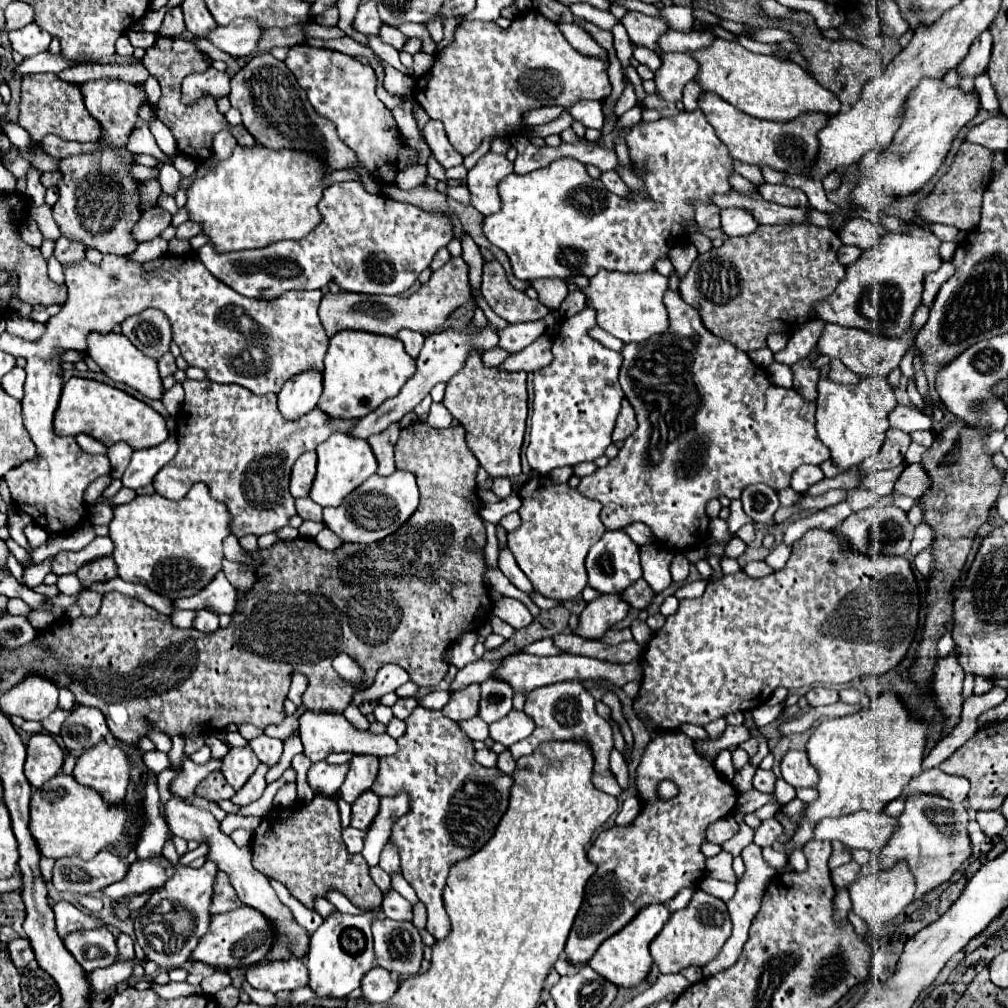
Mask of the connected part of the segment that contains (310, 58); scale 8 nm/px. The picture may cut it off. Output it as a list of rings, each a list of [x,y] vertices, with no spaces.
[[[301,45],[297,49],[289,49],[285,65],[289,67],[289,71],[295,75],[295,79],[299,81],[301,89],[305,89],[307,99],[311,101],[311,105],[317,109],[317,113],[321,113],[323,117],[331,119],[337,127],[339,137],[357,153],[361,165],[377,179],[381,179],[383,183],[393,183],[397,173],[405,167],[409,167],[409,161],[417,161],[417,151],[413,151],[405,139],[399,135],[397,125],[391,117],[391,111],[377,99],[375,95],[375,71],[359,61],[355,61],[349,55],[337,53],[337,51],[329,51],[329,49],[317,49],[317,47],[309,47],[309,45]]]

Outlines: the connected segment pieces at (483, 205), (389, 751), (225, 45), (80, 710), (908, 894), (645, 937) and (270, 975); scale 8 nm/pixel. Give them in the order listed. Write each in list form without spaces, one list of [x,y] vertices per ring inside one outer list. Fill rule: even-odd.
[[[493,151],[483,155],[467,173],[471,207],[483,215],[497,213],[497,209],[501,209],[501,199],[497,197],[497,181],[509,173],[513,173],[513,163],[507,161],[505,155],[497,155]]]
[[[305,711],[299,719],[299,737],[303,743],[303,753],[311,759],[311,763],[327,759],[331,753],[343,753],[343,751],[353,751],[353,753],[365,753],[365,755],[375,755],[375,757],[385,757],[393,755],[397,751],[397,741],[393,737],[385,735],[373,735],[369,731],[357,731],[343,715],[337,713],[315,713],[315,711]]]
[[[237,19],[231,21],[227,27],[213,29],[207,39],[231,57],[249,57],[255,55],[263,31],[265,29],[251,19]]]
[[[75,707],[61,725],[61,739],[71,751],[87,751],[105,739],[109,727],[95,707]]]
[[[897,865],[897,869],[887,869],[885,873],[871,873],[867,877],[855,879],[853,885],[849,885],[849,897],[851,897],[851,911],[861,917],[869,931],[879,933],[887,921],[893,921],[903,909],[913,901],[913,877],[909,877],[909,869],[905,865]]]
[[[649,905],[645,907],[627,927],[623,927],[619,933],[609,937],[601,947],[595,951],[595,955],[589,961],[589,967],[597,971],[601,977],[617,985],[619,989],[631,989],[637,987],[651,971],[653,957],[649,953],[649,943],[655,939],[655,935],[663,929],[663,925],[669,919],[669,911],[665,905]]]
[[[287,959],[263,963],[253,969],[247,969],[247,981],[255,989],[267,991],[291,991],[295,987],[307,985],[307,969],[303,959]]]

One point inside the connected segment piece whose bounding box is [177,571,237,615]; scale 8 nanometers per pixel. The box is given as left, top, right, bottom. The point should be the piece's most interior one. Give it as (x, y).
(219, 597)

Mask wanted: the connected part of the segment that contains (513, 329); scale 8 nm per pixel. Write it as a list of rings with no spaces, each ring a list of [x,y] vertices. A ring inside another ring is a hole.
[[[549,313],[545,319],[539,321],[515,323],[515,325],[509,323],[505,329],[497,329],[499,347],[509,353],[517,353],[525,349],[529,343],[533,343],[535,339],[539,339],[545,333],[545,327],[553,327],[559,319],[561,319],[559,313]]]

